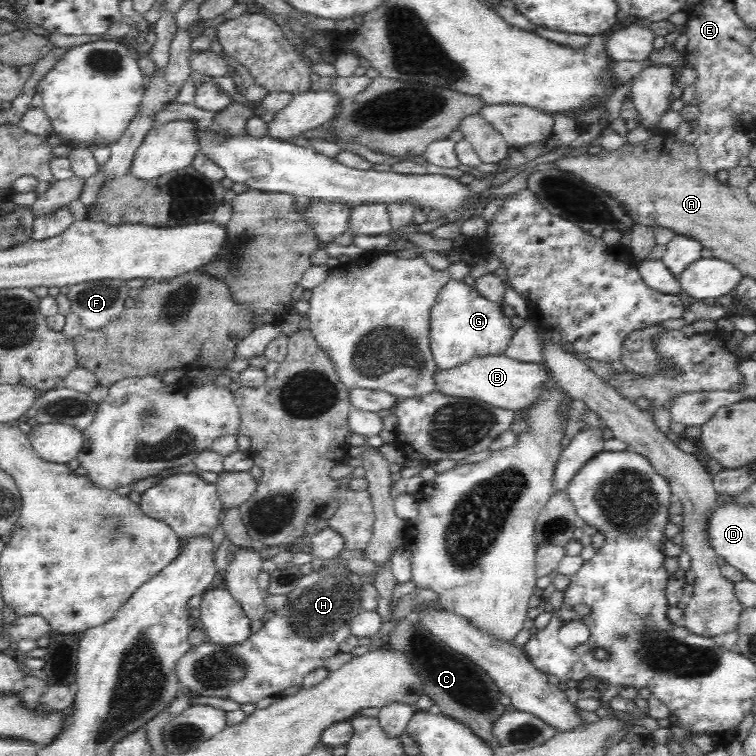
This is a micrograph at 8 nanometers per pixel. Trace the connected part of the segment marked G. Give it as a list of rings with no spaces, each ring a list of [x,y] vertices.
[[[453,276],[436,296],[429,324],[429,346],[437,371],[456,368],[474,357],[504,356],[516,334],[501,304],[488,301],[473,286]]]

